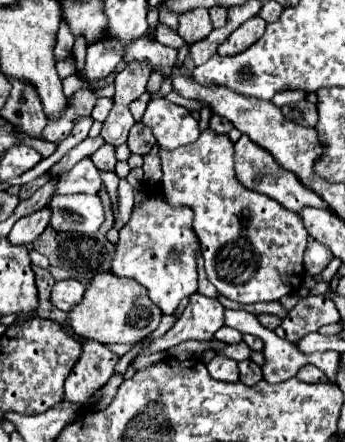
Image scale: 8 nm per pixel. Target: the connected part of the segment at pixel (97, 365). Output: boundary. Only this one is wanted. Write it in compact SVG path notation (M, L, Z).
M79 336L75 338L83 342L83 354L65 382L65 398L69 402L83 404L107 384L119 356L115 356L99 342L85 340Z

